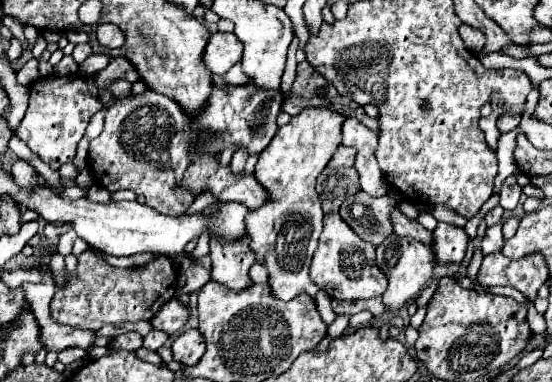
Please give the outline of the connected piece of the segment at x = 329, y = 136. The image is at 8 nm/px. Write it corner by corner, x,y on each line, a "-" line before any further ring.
325,107
303,109
299,115
291,117
287,125
277,129
273,141
259,155
255,179
267,187
271,201
261,209
249,211
245,225
251,239
251,249
255,251
257,261
267,267
275,297
283,301
289,301
299,293
315,297
319,291
319,287
309,279
311,257
323,229
323,209
315,191
315,179
341,145
343,121
343,115

